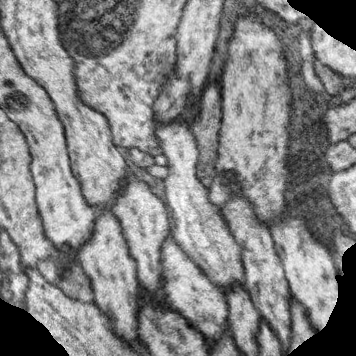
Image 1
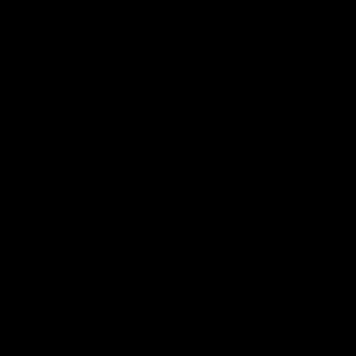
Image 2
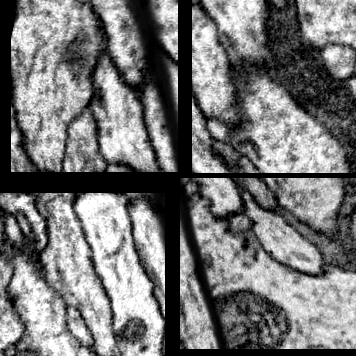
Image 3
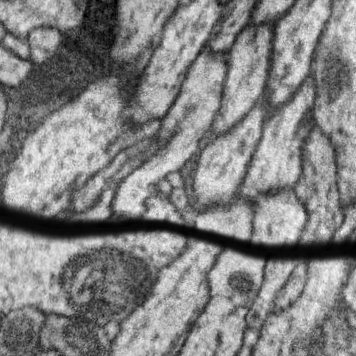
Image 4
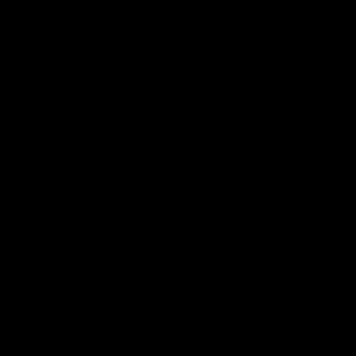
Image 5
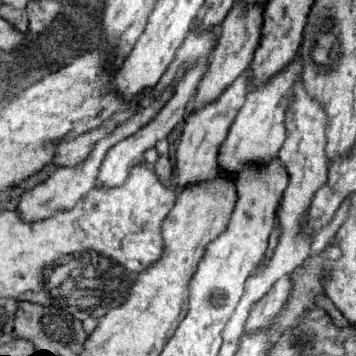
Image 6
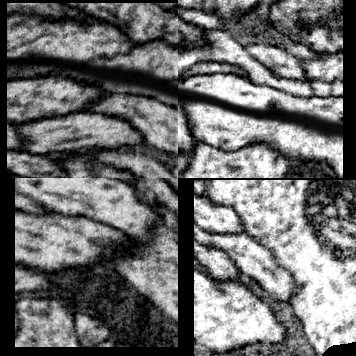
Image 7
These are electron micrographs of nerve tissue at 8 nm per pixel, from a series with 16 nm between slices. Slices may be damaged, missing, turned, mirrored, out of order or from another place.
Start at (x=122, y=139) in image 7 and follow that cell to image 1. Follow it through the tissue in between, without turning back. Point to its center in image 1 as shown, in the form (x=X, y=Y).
(x=202, y=304)

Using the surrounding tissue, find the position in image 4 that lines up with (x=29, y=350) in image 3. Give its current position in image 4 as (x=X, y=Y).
(x=336, y=318)

